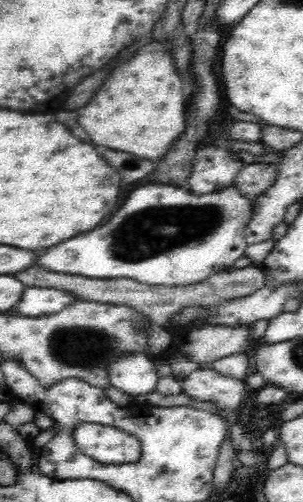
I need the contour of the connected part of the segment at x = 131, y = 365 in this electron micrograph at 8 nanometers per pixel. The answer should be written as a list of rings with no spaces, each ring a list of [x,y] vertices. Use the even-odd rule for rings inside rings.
[[[144,352],[122,356],[108,366],[110,386],[131,396],[155,392],[160,373]]]

